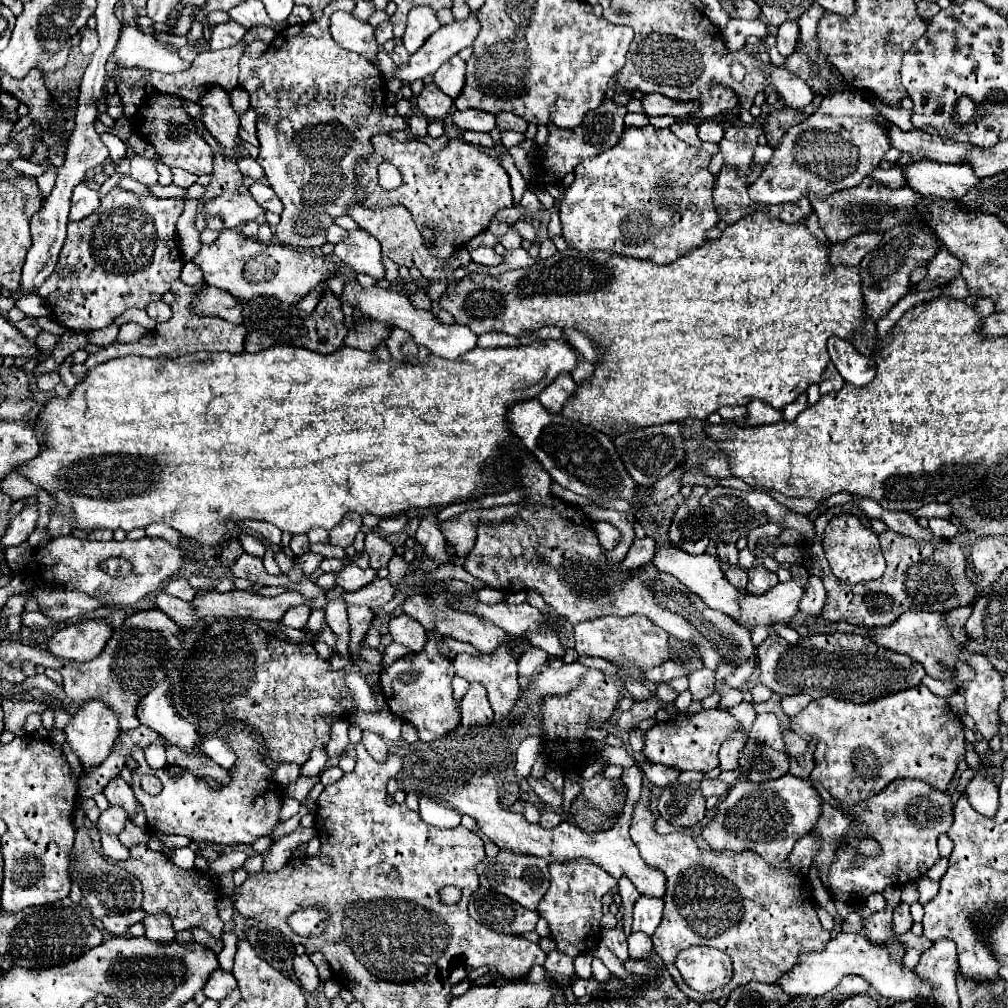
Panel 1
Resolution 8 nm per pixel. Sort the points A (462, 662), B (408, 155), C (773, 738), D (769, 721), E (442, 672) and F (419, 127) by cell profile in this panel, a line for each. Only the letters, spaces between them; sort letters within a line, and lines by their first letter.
A
B
C D
E
F

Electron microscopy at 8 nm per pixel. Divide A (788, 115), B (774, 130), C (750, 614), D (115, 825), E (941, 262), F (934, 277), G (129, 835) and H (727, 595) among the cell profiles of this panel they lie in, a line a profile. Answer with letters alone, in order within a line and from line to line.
A B
C
D
E F
G
H

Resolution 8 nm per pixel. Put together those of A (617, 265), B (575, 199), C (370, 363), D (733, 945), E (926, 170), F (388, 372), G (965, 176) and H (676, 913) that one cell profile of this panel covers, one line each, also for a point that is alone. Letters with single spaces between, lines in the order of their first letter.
A
B
C F
D H
E G

